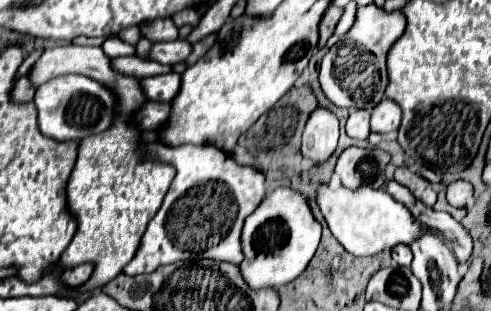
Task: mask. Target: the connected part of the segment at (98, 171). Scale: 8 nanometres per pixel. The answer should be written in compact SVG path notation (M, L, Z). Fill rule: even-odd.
M62 45L54 49L44 49L40 59L28 73L28 81L34 87L40 87L48 79L58 75L78 73L90 79L104 83L114 89L118 95L118 111L114 127L108 131L86 137L80 141L78 159L72 169L68 181L68 211L74 215L78 229L58 263L62 267L78 267L78 263L94 263L94 275L90 275L90 283L82 283L82 287L74 287L74 291L96 291L104 287L110 279L114 279L136 255L142 235L156 215L158 207L170 183L174 179L174 167L150 161L142 157L138 147L138 131L130 123L132 113L146 103L146 95L140 89L138 79L114 73L110 69L110 59L104 55L100 47L80 47L80 45ZM134 133L134 135L128 135Z

